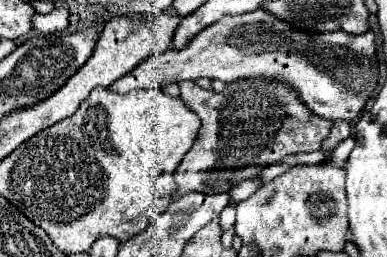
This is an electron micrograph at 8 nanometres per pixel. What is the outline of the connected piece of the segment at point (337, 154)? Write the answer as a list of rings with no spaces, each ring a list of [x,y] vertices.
[[[348,137],[344,141],[340,141],[340,145],[334,149],[330,154],[330,159],[325,161],[322,165],[334,165],[335,167],[344,167],[346,164],[346,159],[352,151],[352,147],[356,145],[356,139],[354,137]]]

